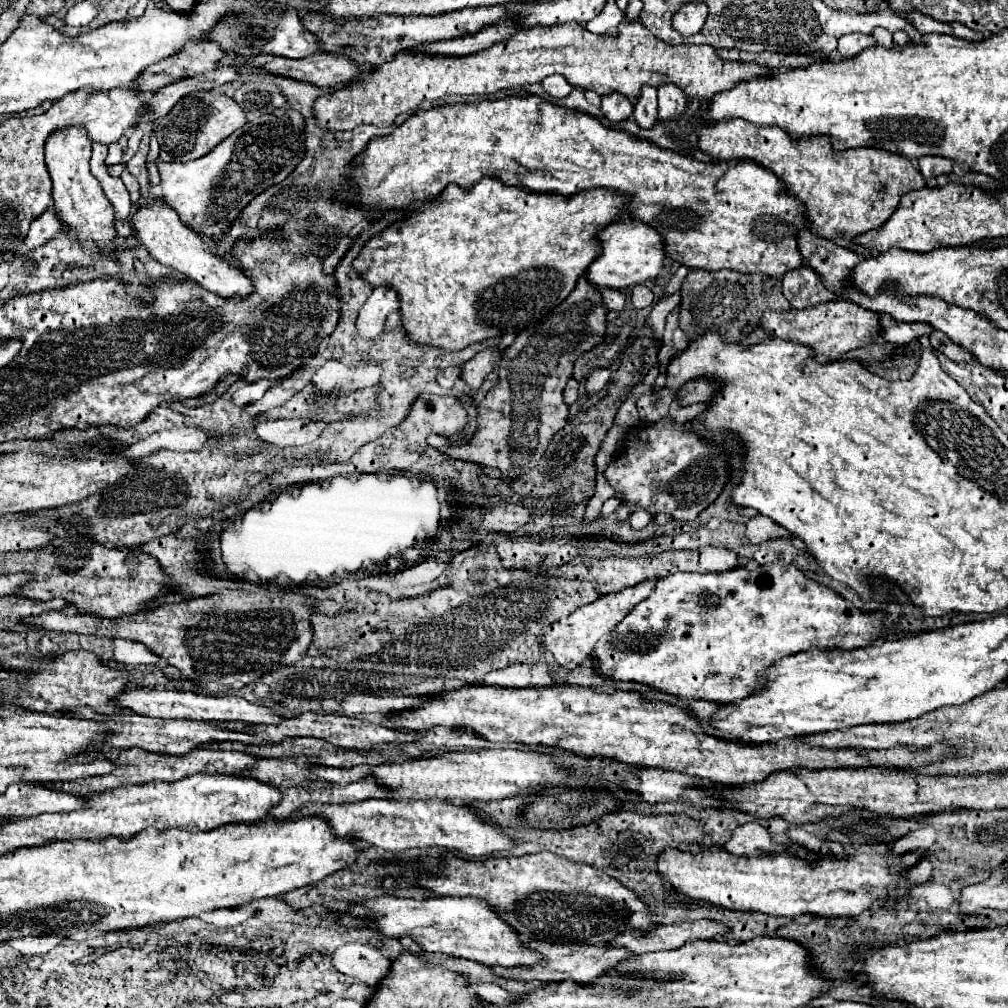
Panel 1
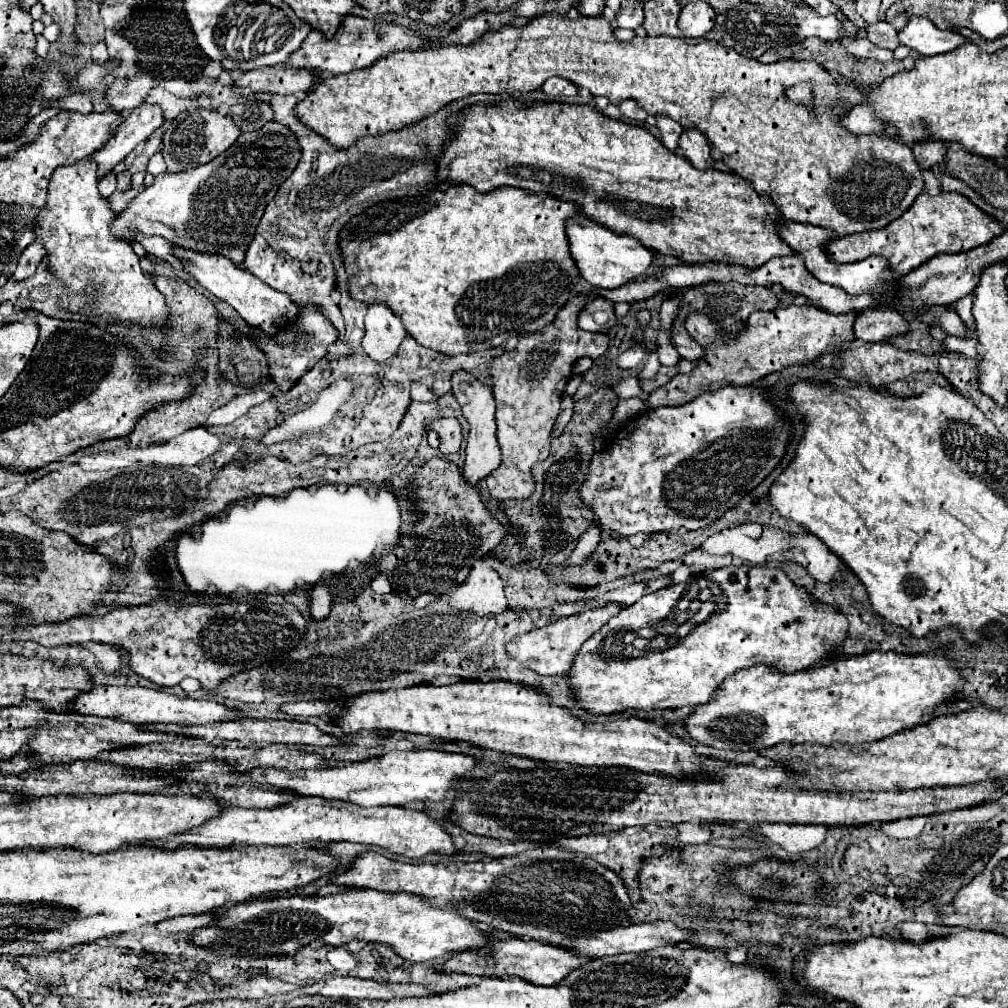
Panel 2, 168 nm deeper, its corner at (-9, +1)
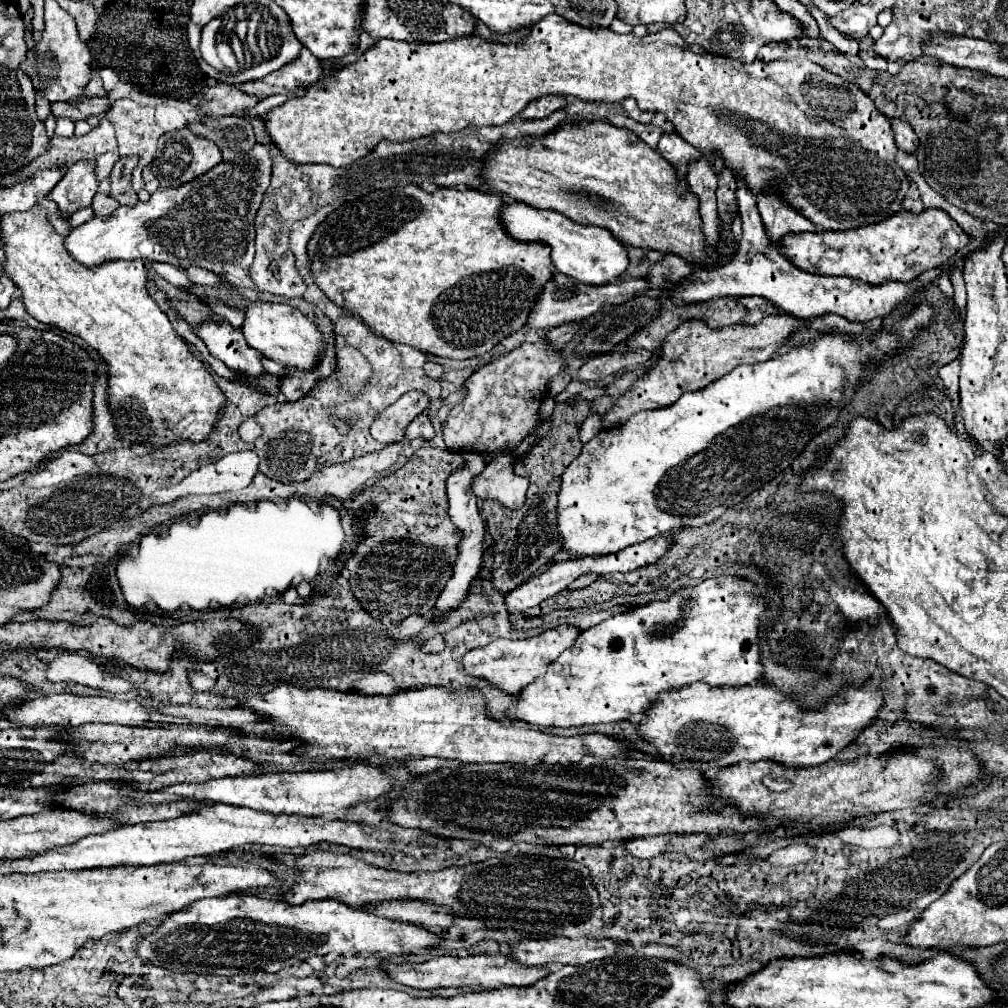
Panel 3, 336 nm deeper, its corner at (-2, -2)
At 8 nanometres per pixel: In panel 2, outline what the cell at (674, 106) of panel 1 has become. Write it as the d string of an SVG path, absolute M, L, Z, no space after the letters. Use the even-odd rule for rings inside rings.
M684 127L680 139L678 139L678 149L680 153L692 161L694 167L698 169L712 169L714 161L710 157L710 145L702 131L696 127Z

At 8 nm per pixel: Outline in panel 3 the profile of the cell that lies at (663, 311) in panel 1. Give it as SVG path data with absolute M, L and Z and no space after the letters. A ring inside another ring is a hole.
M591 414L591 416L587 416L585 422L581 424L581 430L579 430L579 438L581 438L581 442L583 442L583 444L589 442L601 428L603 428L603 426L601 426L601 416L599 416L599 414Z

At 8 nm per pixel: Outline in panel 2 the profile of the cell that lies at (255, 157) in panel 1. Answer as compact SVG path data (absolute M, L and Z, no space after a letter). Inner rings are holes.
M270 121L262 129L242 133L230 149L202 167L158 175L126 211L118 213L114 231L130 241L134 239L134 231L162 235L172 245L218 253L240 265L264 207L296 169L300 155L298 137L290 127Z

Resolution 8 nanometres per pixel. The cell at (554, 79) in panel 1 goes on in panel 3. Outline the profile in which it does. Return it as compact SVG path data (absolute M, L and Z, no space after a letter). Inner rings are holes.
M545 96L545 100L535 100L531 102L521 114L521 120L539 120L539 118L547 118L549 114L553 114L555 110L565 108L565 98L563 96Z

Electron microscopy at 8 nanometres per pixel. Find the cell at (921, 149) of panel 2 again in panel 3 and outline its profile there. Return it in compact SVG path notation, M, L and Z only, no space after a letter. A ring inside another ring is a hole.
M893 118L893 120L891 120L891 128L893 128L893 134L895 134L897 146L899 146L903 152L915 152L919 138L915 136L913 126L911 126L909 122L905 122L905 120Z

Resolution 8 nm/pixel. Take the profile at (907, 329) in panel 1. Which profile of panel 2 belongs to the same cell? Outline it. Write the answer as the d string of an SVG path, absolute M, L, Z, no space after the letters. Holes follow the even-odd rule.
M866 309L854 325L856 339L864 341L888 341L896 335L904 335L908 331L906 319L902 319L900 313L894 313L892 309Z

